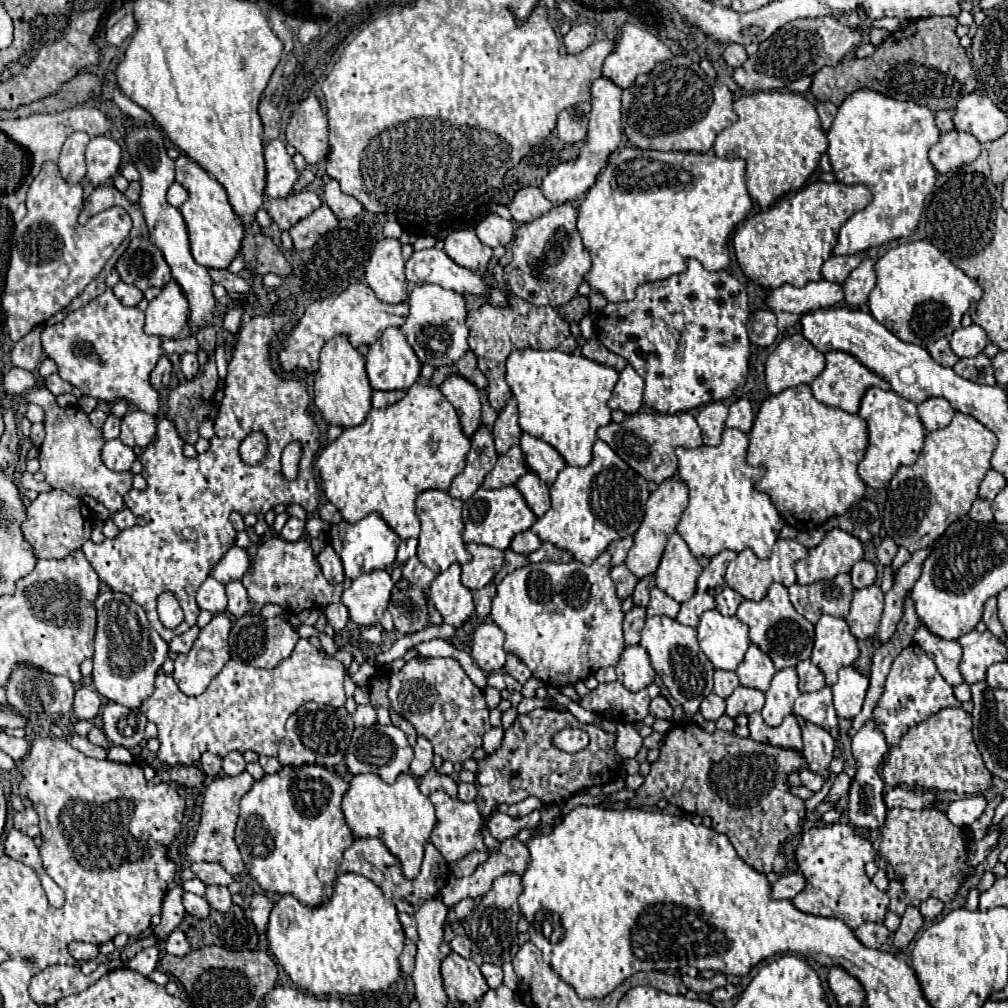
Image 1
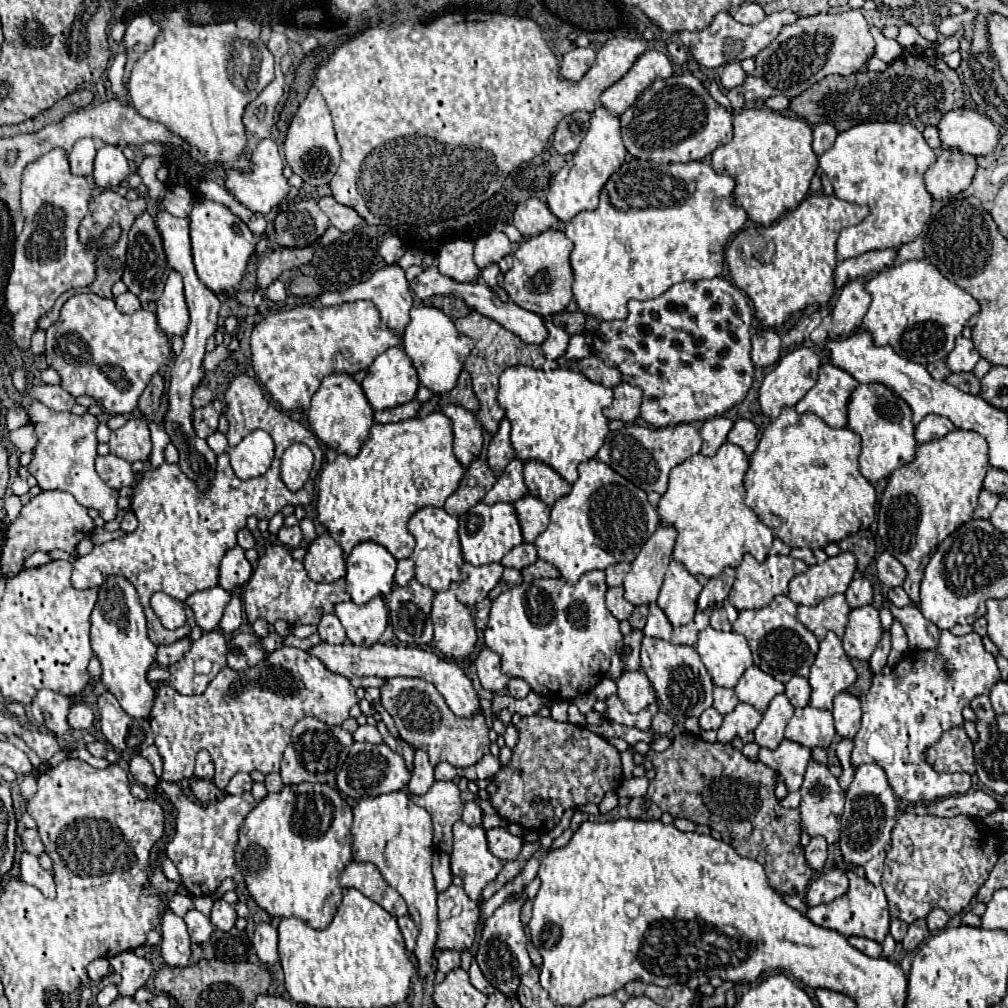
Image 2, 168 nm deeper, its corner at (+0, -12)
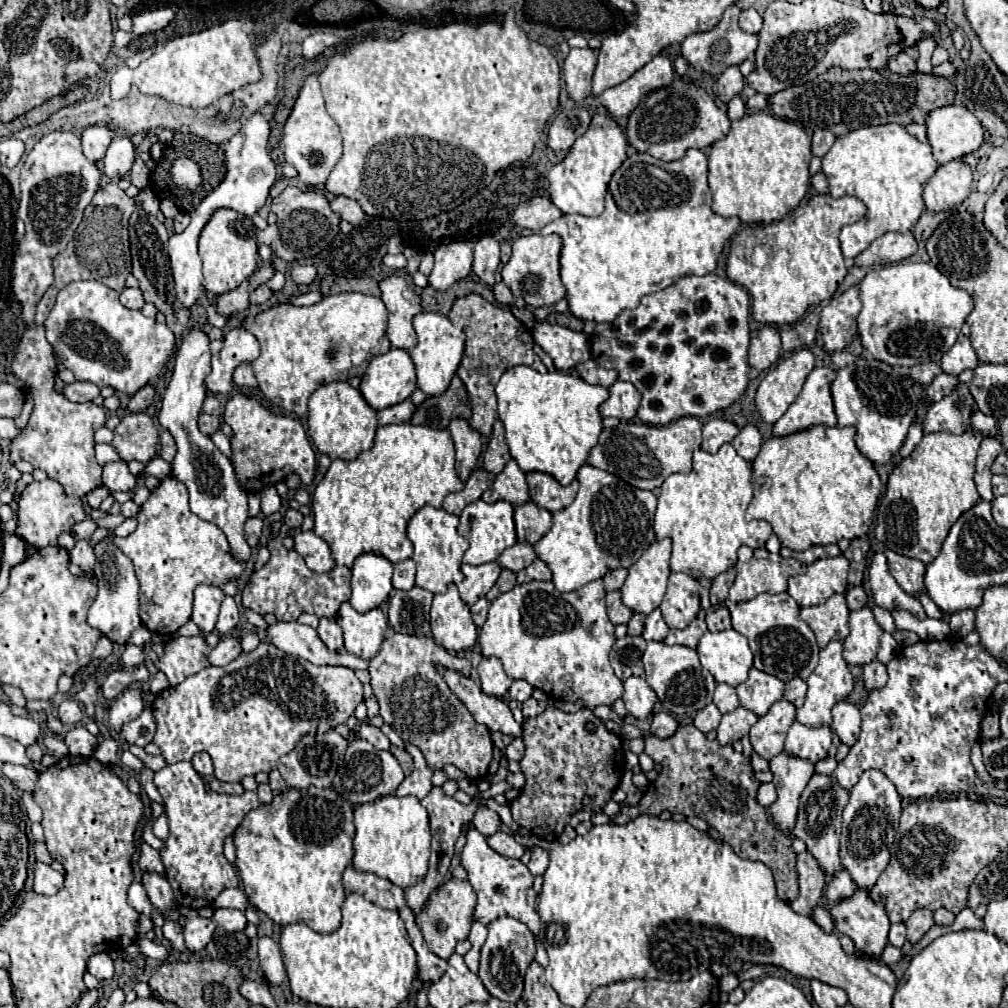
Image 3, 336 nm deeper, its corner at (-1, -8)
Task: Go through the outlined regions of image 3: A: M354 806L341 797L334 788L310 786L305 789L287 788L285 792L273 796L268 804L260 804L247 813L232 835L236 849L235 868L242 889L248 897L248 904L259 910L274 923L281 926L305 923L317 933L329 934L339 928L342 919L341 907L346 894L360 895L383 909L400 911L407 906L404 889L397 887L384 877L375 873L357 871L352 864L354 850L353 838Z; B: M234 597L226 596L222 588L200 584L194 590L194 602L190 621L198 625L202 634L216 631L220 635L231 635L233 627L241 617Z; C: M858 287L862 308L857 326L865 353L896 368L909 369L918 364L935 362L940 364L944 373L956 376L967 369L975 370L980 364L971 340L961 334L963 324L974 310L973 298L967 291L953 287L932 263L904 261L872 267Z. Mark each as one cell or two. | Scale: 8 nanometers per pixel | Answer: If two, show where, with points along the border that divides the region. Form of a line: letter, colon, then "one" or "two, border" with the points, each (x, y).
A: two, border (351, 864), (344, 869), (341, 875), (343, 890), (346, 893)
B: two, border (225, 595), (219, 607), (214, 625), (215, 630)
C: two, border (960, 333), (953, 344), (942, 355), (940, 363)

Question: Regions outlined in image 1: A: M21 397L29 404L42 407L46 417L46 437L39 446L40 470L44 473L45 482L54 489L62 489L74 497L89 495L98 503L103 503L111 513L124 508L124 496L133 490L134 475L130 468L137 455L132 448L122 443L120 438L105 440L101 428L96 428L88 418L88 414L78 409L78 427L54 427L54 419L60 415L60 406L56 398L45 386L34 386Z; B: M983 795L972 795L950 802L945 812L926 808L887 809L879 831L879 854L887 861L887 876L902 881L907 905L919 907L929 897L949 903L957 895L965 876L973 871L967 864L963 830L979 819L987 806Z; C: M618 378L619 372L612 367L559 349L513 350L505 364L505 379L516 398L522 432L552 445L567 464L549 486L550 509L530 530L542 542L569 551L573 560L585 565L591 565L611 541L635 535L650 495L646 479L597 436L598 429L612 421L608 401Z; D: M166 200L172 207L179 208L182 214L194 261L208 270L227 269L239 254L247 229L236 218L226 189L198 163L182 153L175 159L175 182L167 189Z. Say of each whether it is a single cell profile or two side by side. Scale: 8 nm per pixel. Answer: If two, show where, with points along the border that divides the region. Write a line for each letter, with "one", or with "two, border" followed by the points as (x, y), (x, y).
A: two, border (106, 440), (101, 449), (101, 460), (111, 470), (129, 470)
B: two, border (945, 812), (945, 816), (962, 830)
C: two, border (598, 439), (592, 445), (591, 459), (584, 466), (567, 464)
D: two, border (175, 182), (178, 182), (187, 192), (187, 197), (179, 205), (179, 208)

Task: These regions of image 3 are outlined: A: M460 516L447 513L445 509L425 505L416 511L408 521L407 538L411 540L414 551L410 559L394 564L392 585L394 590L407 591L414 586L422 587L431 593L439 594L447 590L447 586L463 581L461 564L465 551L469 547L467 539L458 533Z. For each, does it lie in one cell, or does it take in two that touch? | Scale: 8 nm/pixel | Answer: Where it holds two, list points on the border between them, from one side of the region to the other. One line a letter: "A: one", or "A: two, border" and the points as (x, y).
A: two, border (411, 558), (415, 564), (415, 585)

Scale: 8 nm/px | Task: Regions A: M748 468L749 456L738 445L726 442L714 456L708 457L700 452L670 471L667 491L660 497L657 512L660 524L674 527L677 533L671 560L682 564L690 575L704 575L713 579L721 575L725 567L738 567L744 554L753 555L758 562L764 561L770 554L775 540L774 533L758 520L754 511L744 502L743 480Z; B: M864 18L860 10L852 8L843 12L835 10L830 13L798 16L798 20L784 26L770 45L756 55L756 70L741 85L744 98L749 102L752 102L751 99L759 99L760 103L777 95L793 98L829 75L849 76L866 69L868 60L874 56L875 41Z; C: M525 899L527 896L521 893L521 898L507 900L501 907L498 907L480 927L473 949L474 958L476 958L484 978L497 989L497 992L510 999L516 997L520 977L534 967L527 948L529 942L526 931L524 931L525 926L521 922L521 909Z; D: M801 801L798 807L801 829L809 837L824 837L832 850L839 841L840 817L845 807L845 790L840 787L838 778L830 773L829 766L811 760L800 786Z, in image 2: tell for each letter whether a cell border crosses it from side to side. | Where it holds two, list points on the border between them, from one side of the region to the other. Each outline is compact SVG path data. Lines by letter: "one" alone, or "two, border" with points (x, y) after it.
A: one
B: one
C: one
D: one

